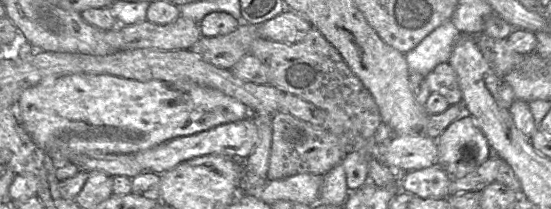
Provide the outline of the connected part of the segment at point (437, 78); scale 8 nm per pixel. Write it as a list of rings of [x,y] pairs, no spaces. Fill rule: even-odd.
[[[448,62],[436,65],[426,75],[426,81],[430,91],[445,97],[450,105],[462,103],[462,92],[456,72]]]

